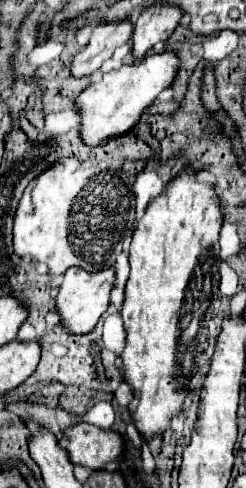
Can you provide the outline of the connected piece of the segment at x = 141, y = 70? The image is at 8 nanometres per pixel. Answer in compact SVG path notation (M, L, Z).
M162 52L162 54L150 54L144 56L142 62L122 66L120 70L110 70L98 80L94 80L86 90L82 90L74 98L74 106L80 114L80 138L86 146L102 146L110 138L126 134L134 124L138 122L140 114L146 110L146 106L162 92L166 90L174 74L178 70L178 58L174 52Z

